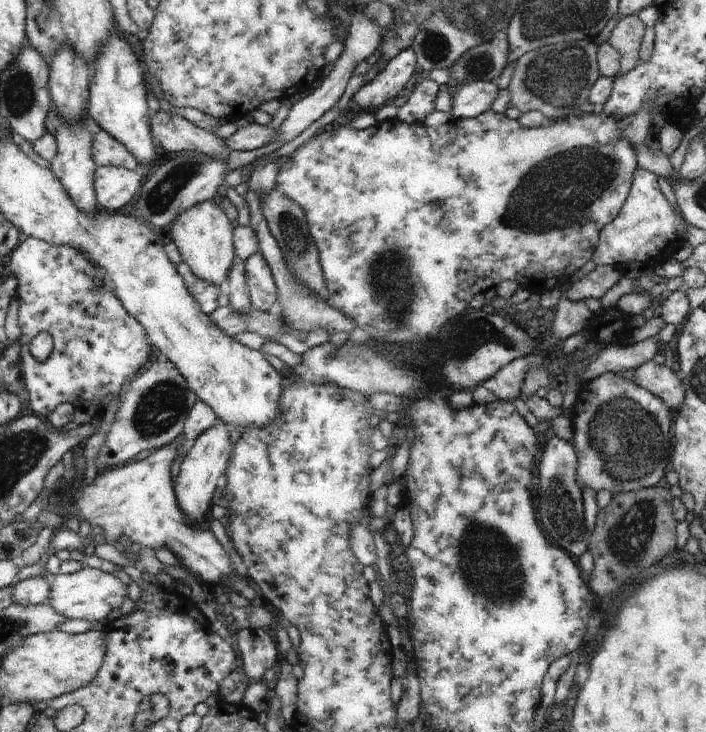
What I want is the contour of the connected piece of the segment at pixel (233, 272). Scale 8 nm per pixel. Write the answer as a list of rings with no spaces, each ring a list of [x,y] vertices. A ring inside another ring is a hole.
[[[235,256],[234,264],[228,272],[228,280],[224,287],[224,294],[228,296],[230,308],[234,310],[234,314],[236,312],[246,314],[248,310],[252,310],[250,294],[248,294],[248,286],[244,278],[244,262]]]

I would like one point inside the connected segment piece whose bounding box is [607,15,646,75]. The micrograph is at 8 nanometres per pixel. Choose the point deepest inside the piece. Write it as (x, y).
(626, 37)

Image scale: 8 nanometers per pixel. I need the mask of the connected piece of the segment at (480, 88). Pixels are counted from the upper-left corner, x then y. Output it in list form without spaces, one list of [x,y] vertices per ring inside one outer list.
[[[496,81],[472,82],[463,85],[458,93],[452,96],[452,119],[472,119],[491,110],[494,99],[498,96],[499,88]]]

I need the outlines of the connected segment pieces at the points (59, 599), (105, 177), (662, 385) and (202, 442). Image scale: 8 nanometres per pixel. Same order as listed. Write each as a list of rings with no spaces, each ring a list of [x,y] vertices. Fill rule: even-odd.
[[[84,567],[73,574],[56,574],[49,578],[50,596],[47,603],[68,620],[105,622],[108,614],[121,608],[126,596],[126,586],[113,574]]]
[[[97,166],[94,187],[101,211],[115,213],[125,207],[143,186],[143,173],[123,167]]]
[[[650,360],[636,366],[627,376],[634,384],[646,388],[648,392],[664,401],[670,410],[680,410],[686,400],[686,390],[679,376],[668,366],[657,365]]]
[[[217,420],[212,428],[208,428],[208,431],[200,434],[196,441],[191,443],[182,460],[180,474],[174,484],[174,496],[182,514],[196,526],[207,526],[208,509],[216,488],[220,487],[219,479],[226,472],[230,450],[234,446],[230,442],[230,429],[222,420]]]

